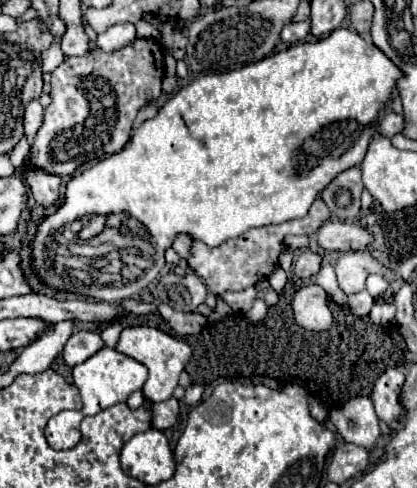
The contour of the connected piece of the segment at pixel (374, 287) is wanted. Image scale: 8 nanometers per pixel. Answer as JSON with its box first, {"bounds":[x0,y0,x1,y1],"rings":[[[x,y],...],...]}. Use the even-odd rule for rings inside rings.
{"bounds":[367,274,389,296],"rings":[[[371,274],[371,276],[367,278],[367,290],[369,290],[371,296],[383,294],[387,288],[389,288],[389,284],[383,280],[381,274]]]}

